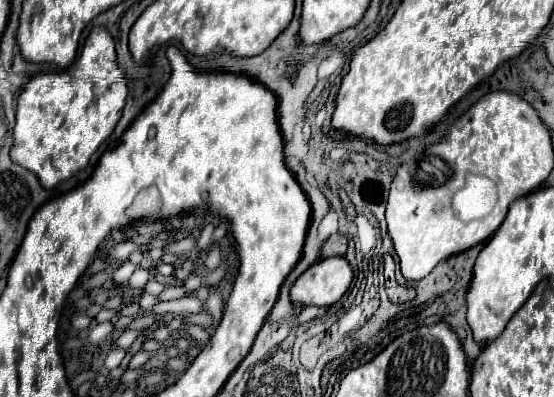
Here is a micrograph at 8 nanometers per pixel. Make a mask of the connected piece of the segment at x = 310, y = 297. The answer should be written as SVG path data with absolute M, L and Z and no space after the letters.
M332 256L314 262L290 288L290 300L300 306L328 308L342 298L352 282L352 268L346 258Z

